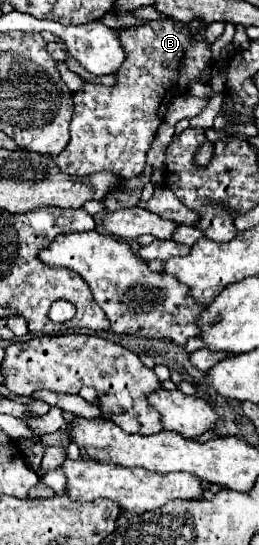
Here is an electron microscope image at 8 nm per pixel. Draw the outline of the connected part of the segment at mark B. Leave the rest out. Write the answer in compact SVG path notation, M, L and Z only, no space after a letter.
M163 18L163 20L157 20L157 22L145 22L145 24L139 26L139 28L123 28L123 30L121 30L121 44L123 44L123 48L125 48L125 62L121 64L121 68L119 68L117 74L115 74L115 76L117 76L117 84L115 84L113 88L107 88L107 86L97 86L97 84L85 82L83 90L77 92L77 94L73 94L75 112L73 112L73 120L71 120L71 140L69 140L69 144L67 144L67 148L65 148L59 156L53 156L53 162L55 162L65 174L73 174L73 176L85 176L85 174L103 172L103 170L115 172L121 180L131 180L131 178L139 176L139 174L145 170L145 154L147 154L147 150L149 150L149 146L151 146L151 142L153 142L153 136L155 136L159 124L165 120L167 106L169 106L175 98L187 94L189 82L199 80L201 72L211 66L211 58L209 58L211 52L209 52L209 44L203 42L203 32L205 32L205 24L203 24L201 20L193 20L193 22L189 22L189 24L183 24L183 22L173 20L173 18Z

